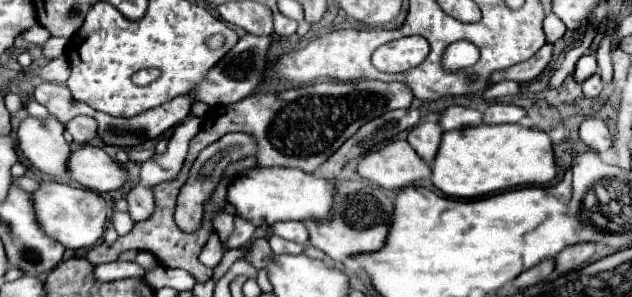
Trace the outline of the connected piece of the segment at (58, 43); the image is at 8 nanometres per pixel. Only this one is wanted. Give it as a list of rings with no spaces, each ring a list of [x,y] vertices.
[[[49,38],[43,46],[45,56],[49,56],[49,58],[61,56],[65,52],[65,44],[67,44],[67,38]]]

